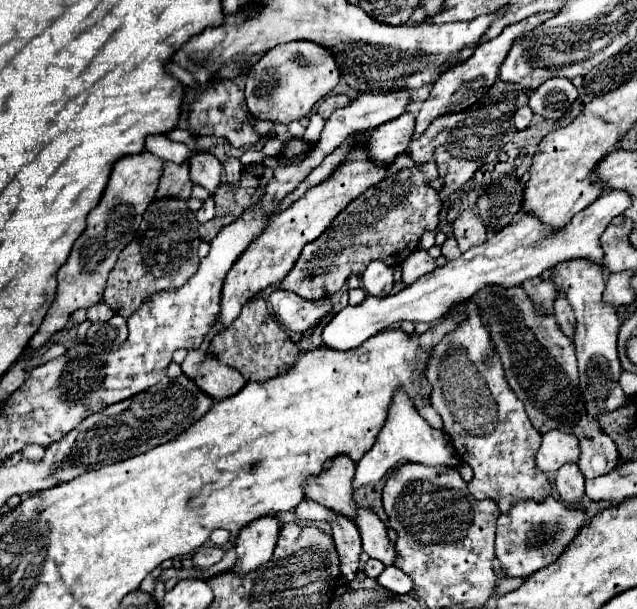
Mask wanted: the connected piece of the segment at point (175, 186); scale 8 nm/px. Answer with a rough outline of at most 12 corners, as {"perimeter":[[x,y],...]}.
{"perimeter":[[166,163],[156,197],[188,201],[188,163]]}

